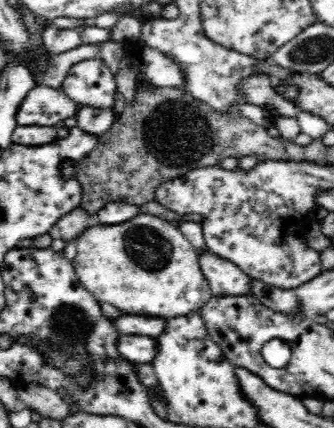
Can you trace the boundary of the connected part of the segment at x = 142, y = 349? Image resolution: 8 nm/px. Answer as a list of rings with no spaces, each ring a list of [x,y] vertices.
[[[121,333],[116,345],[121,358],[141,364],[152,363],[158,349],[156,338],[137,334]]]

